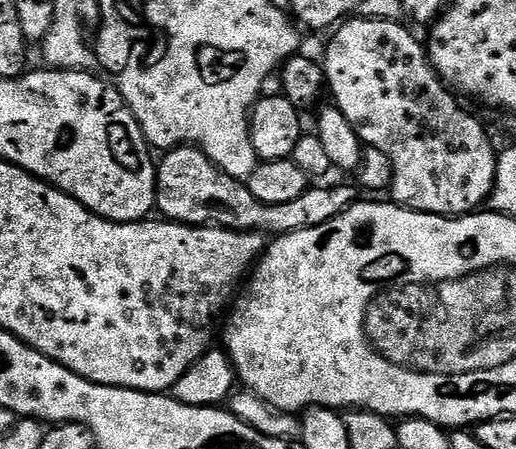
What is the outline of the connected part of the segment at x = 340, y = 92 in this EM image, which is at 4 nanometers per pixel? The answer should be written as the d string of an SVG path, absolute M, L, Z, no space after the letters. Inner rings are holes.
M354 16L349 20L343 21L333 31L333 34L335 33L334 39L331 40L330 47L326 50L326 62L324 61L326 84L329 93L332 95L333 105L337 106L340 112L344 112L348 124L352 124L352 128L358 134L358 137L362 139L369 149L384 152L384 156L388 156L388 160L392 160L394 183L391 184L389 193L397 205L404 206L408 210L415 210L418 214L442 214L445 218L481 211L489 203L490 194L494 190L496 168L498 167L496 149L494 150L493 144L490 143L490 138L486 135L485 128L457 102L459 99L451 93L446 83L439 78L437 72L430 64L427 47L423 43L421 46L418 43L417 36L408 27L402 25L401 21L385 22L376 16Z

